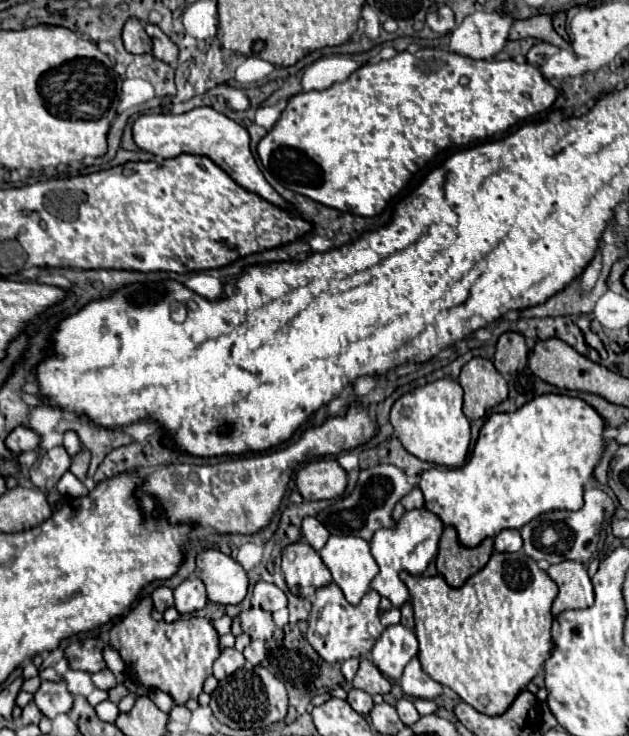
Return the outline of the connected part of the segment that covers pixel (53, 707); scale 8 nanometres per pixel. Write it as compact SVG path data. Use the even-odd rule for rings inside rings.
M43 681L37 693L33 695L35 705L41 709L41 713L49 719L55 719L61 713L69 713L73 705L73 695L67 691L65 683L53 683L53 681Z

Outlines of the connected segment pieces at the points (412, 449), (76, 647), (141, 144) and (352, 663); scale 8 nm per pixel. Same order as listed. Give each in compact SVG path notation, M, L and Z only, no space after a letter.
M439 379L427 383L411 393L399 397L391 407L391 425L403 447L421 461L461 467L469 451L469 419L463 413L463 389L453 379Z
M93 637L69 643L65 649L65 657L69 661L69 667L79 669L79 671L87 671L87 673L97 673L97 671L105 669L105 661L101 655L103 645L105 645L103 641L93 639Z
M197 107L181 115L173 113L159 113L159 115L141 115L133 123L133 141L141 151L147 151L155 157L177 157L181 153L193 153L193 155L205 155L209 157L217 167L221 167L237 185L243 189L257 193L259 197L285 207L287 203L279 197L279 193L267 183L263 173L259 171L251 151L249 151L249 133L243 125L235 123L233 119L225 117L223 113L217 113L211 107Z
M353 657L353 659L347 659L347 661L343 663L343 667L341 667L341 671L343 671L345 679L347 679L347 685L349 685L349 689L351 689L351 679L355 677L355 673L357 673L357 669L359 669L359 663L361 663L361 659Z

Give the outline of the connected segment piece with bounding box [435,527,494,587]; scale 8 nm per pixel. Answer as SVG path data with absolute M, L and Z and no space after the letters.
M445 527L439 539L437 551L437 569L451 587L461 587L471 575L485 567L494 552L493 538L486 538L477 547L465 547L457 539L453 527Z

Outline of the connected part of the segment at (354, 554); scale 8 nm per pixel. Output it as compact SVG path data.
M331 535L319 555L331 571L333 581L345 593L345 599L351 605L357 605L369 591L371 579L379 573L369 543L353 535Z

